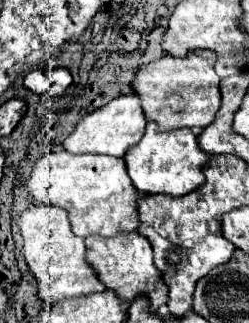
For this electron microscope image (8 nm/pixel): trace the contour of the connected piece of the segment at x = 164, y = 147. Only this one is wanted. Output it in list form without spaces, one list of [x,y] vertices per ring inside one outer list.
[[[147,123],[143,139],[125,153],[127,171],[133,185],[149,195],[187,195],[205,183],[203,167],[209,161],[209,155],[197,143],[197,135],[189,129],[161,131],[157,123]]]

